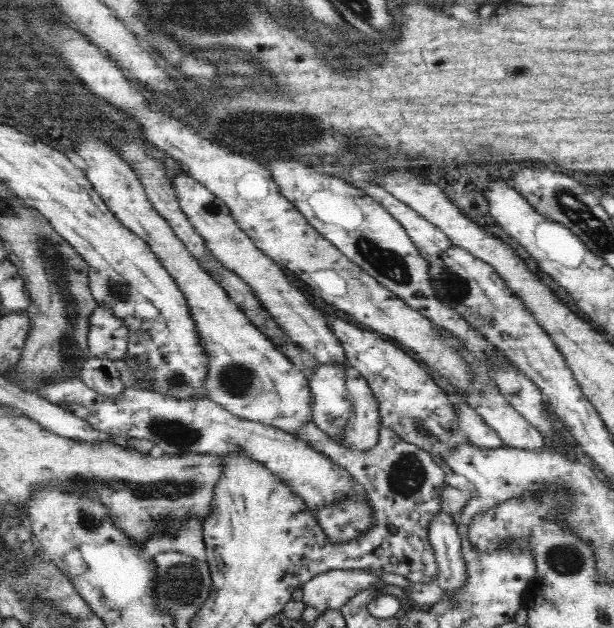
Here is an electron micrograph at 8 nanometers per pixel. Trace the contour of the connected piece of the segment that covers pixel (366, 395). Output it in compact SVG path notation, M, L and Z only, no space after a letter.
M349 365L347 387L350 393L352 410L343 427L341 446L357 451L373 449L379 437L379 402L375 399L367 380Z

